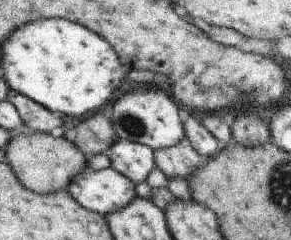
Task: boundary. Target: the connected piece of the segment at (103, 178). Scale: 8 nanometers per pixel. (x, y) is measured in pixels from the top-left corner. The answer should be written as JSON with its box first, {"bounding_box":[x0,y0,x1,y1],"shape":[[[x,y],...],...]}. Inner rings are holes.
{"bounding_box":[68,167,137,216],"shape":[[[110,167],[94,171],[88,168],[76,177],[68,191],[85,209],[102,216],[110,216],[119,210],[128,208],[137,199],[134,187],[136,187],[134,182],[116,169]]]}

